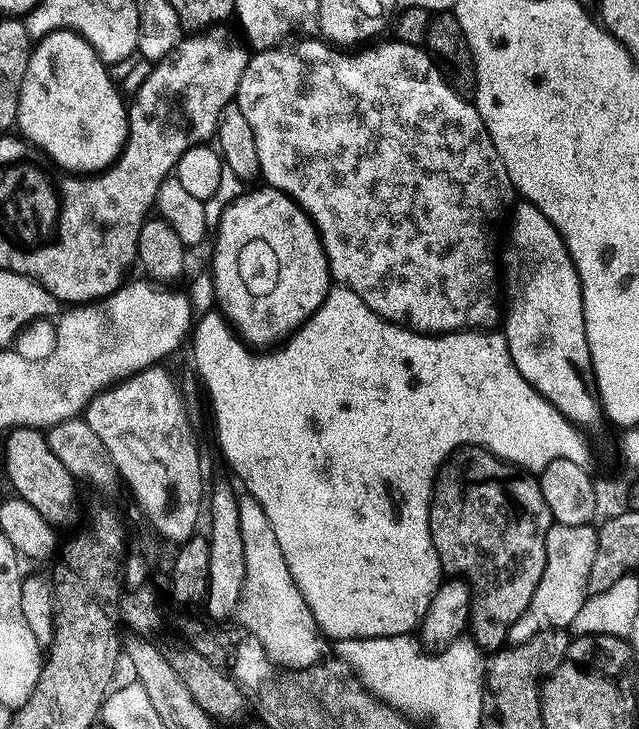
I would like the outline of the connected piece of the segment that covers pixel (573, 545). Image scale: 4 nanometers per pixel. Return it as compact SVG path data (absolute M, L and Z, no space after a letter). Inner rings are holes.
M553 523L546 538L546 570L542 582L535 591L534 602L511 631L509 643L513 647L528 644L534 637L553 631L563 631L573 627L580 610L589 598L587 582L598 554L599 538L592 526L564 526Z

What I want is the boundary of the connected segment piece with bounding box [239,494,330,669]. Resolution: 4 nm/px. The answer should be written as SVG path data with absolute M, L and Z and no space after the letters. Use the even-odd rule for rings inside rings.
M247 494L239 497L239 503L246 556L243 627L258 637L262 646L266 646L269 656L281 668L309 668L321 663L329 655L329 641L321 631L320 623L316 621L306 598L298 590L290 574L290 566L286 566L286 558L282 558L282 546L278 546L278 537L274 535L274 526L270 526L270 518L266 518L266 510L262 510L256 499Z

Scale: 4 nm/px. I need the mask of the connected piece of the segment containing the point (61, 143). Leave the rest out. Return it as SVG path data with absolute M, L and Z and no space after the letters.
M63 31L49 34L48 37L39 41L35 45L32 57L30 58L30 66L26 70L26 82L22 86L22 98L20 99L20 109L18 110L18 132L28 143L33 144L35 148L40 149L57 168L63 168L69 174L95 174L102 172L106 168L111 168L115 164L120 153L124 151L124 146L128 142L128 113L129 105L124 104L124 100L120 97L121 89L112 74L109 65L105 64L103 58L97 54L94 46L87 41L87 38L80 36L77 32Z

